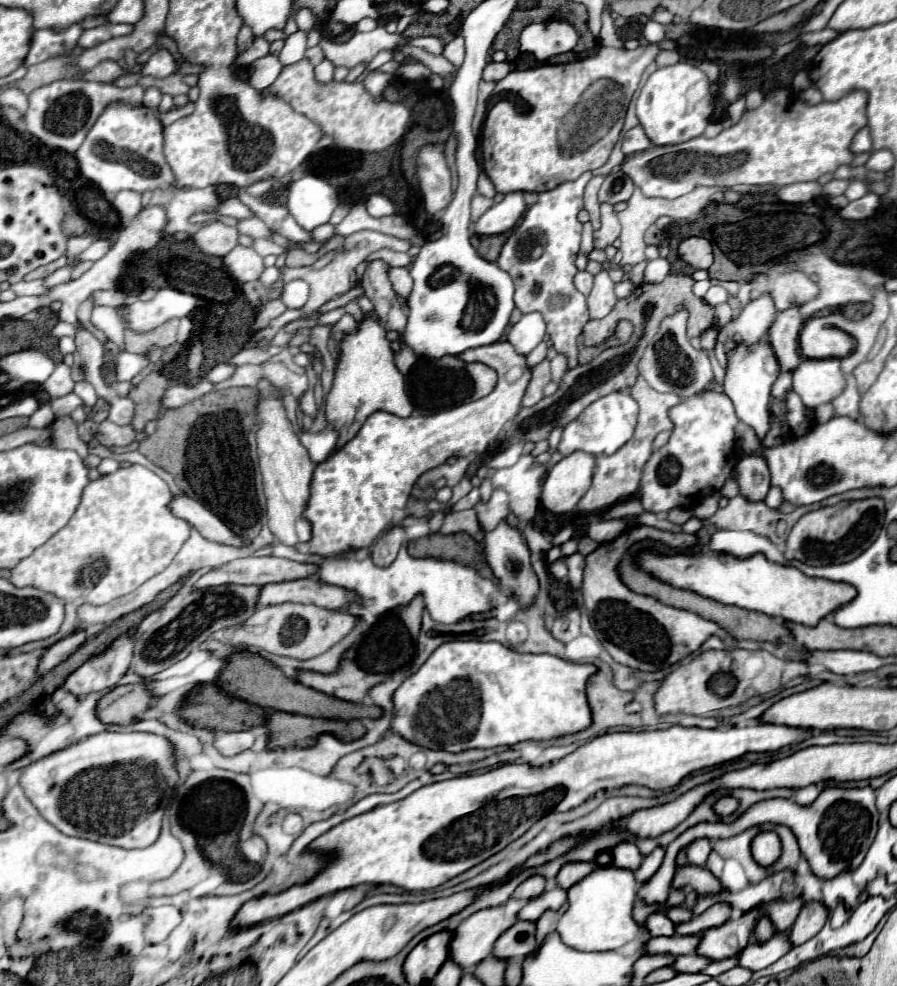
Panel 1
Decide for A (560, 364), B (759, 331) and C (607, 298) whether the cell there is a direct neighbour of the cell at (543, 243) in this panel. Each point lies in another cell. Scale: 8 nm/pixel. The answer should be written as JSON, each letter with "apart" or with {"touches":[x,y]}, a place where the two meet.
{"A":{"touches":[566,357]},"B":"apart","C":{"touches":[587,308]}}

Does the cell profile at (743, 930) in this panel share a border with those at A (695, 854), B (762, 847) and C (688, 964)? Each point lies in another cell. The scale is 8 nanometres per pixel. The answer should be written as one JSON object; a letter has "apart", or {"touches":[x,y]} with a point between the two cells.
{"A":"apart","B":"apart","C":{"touches":[705,955]}}

